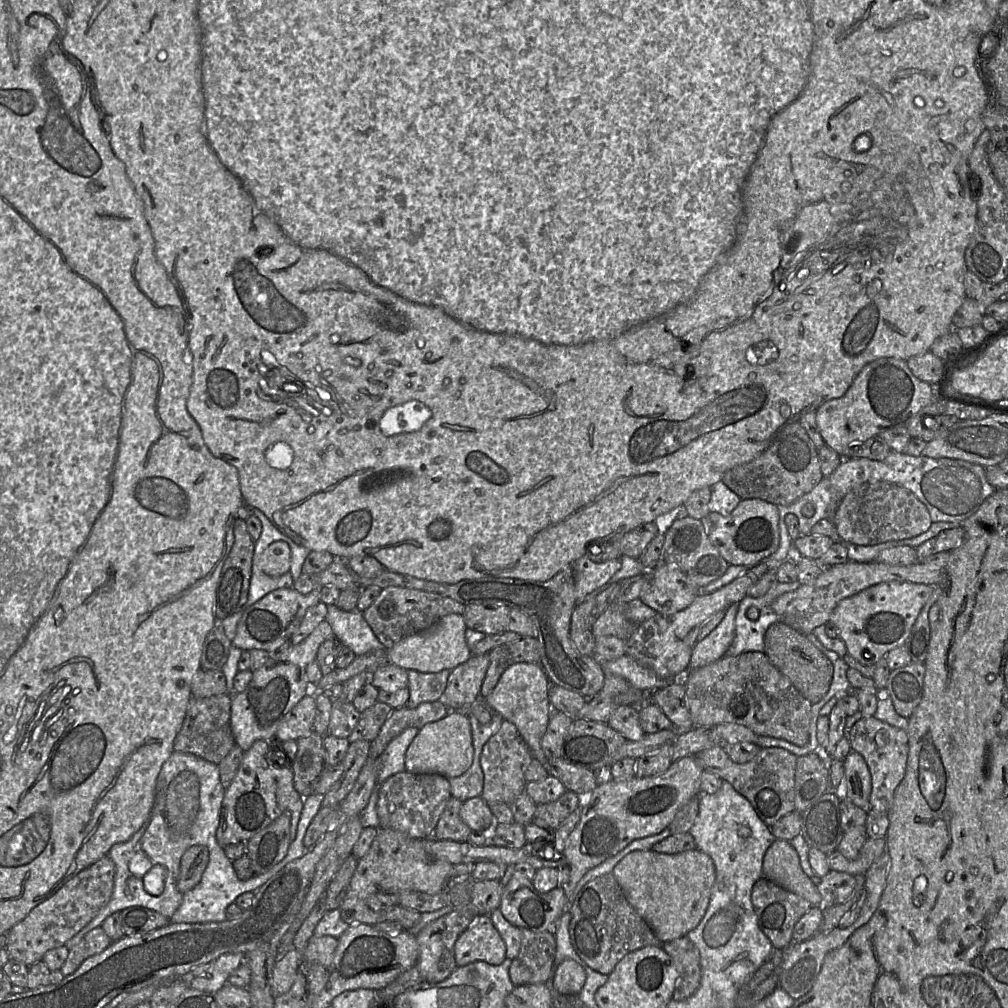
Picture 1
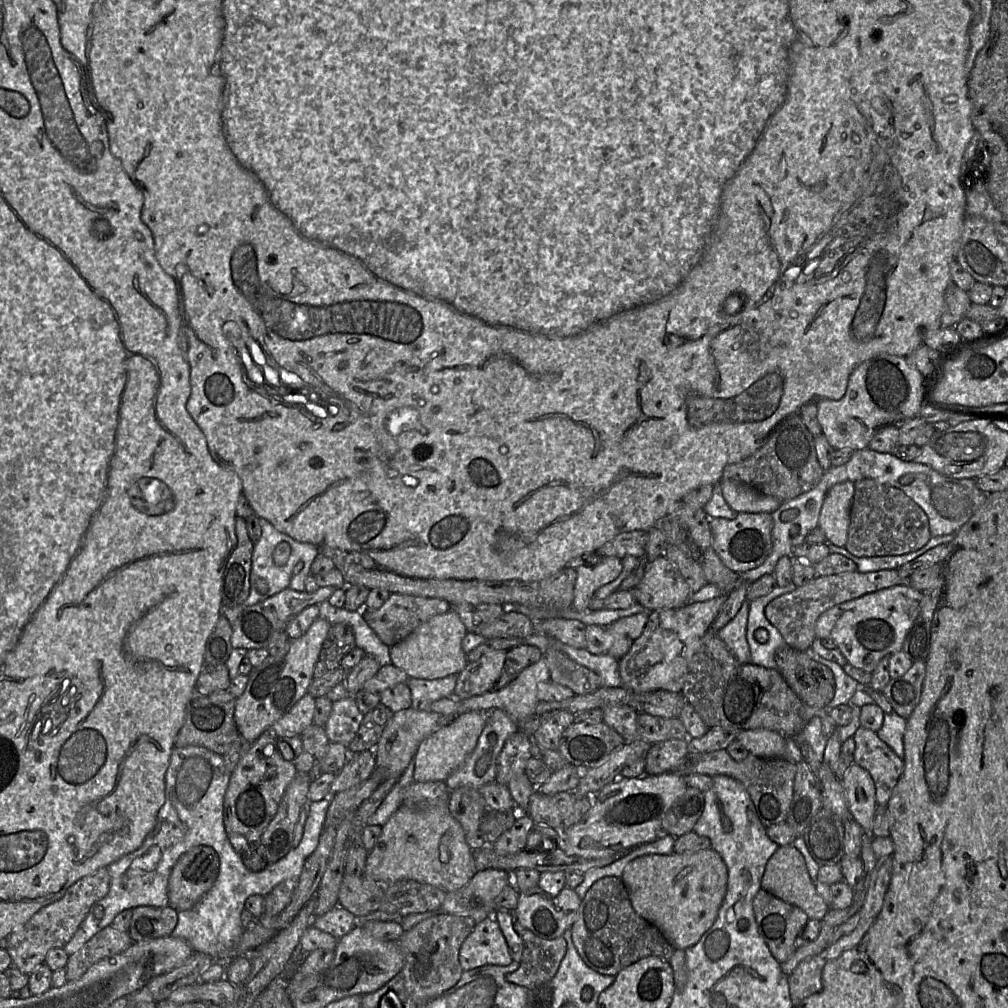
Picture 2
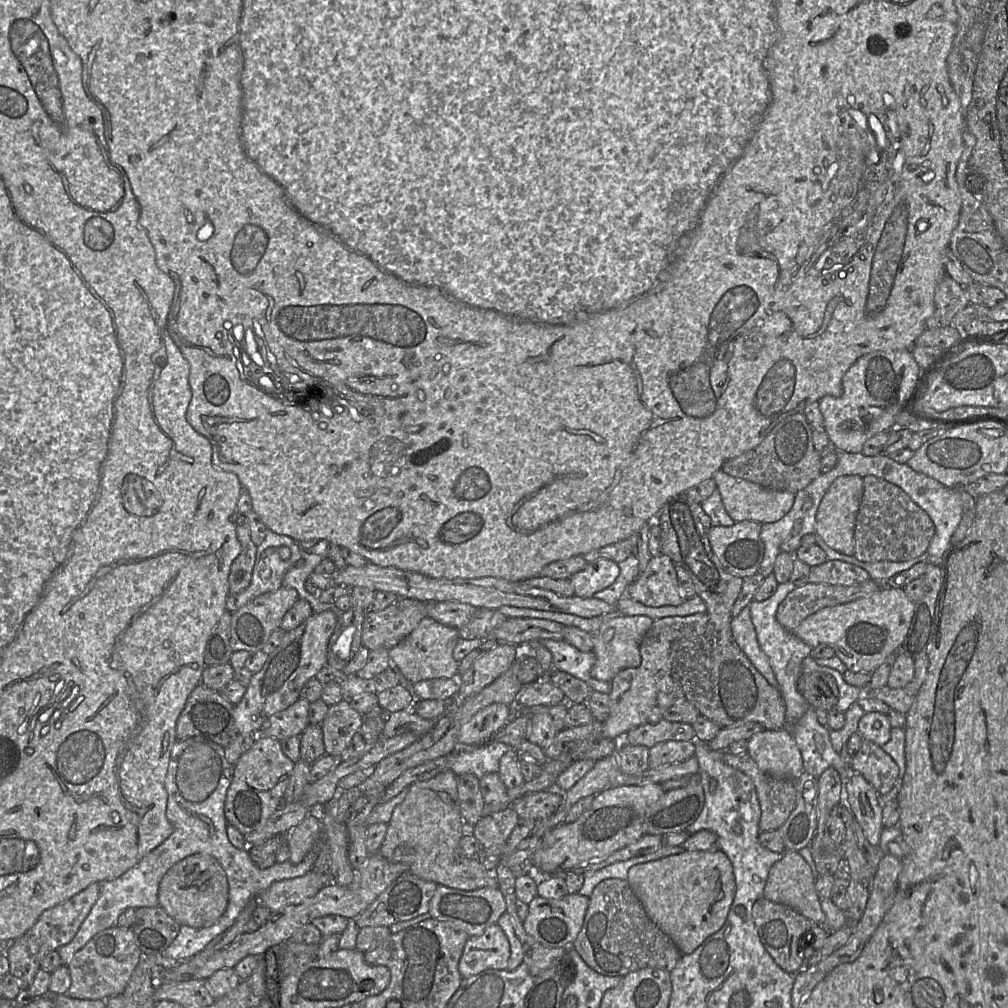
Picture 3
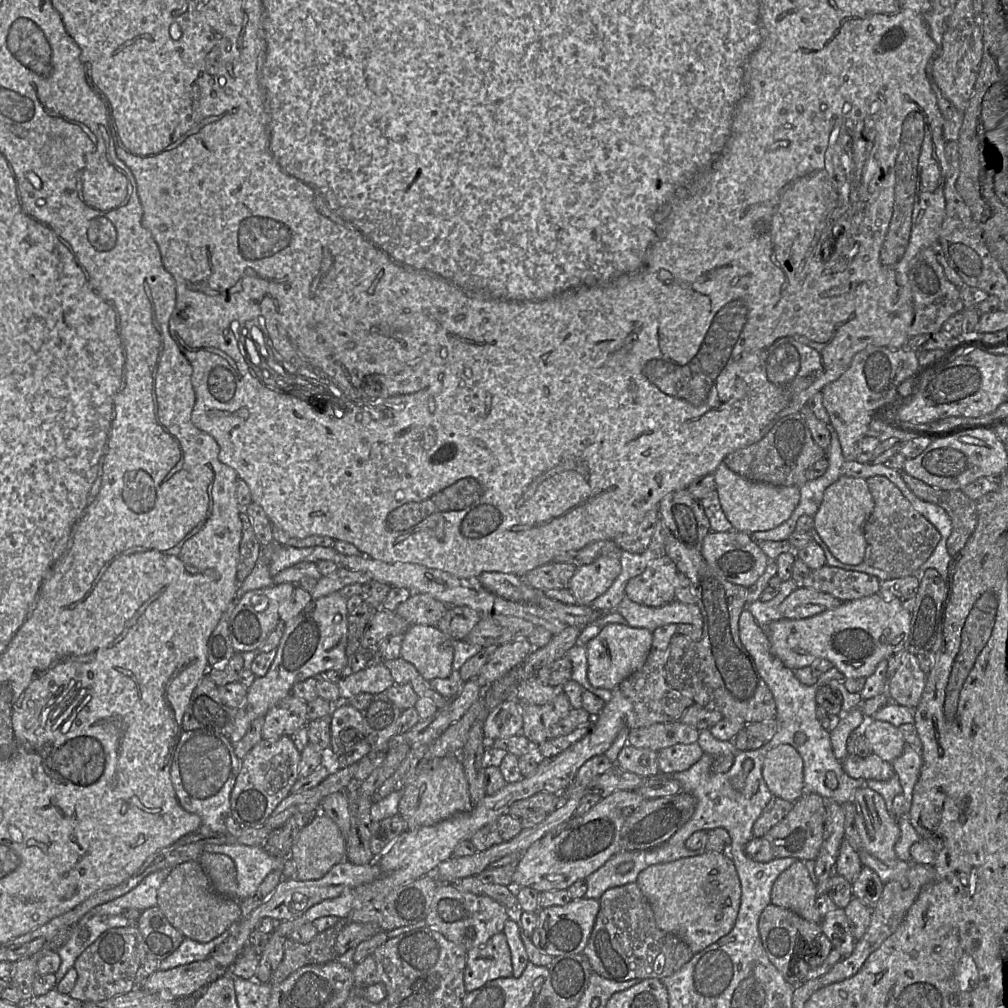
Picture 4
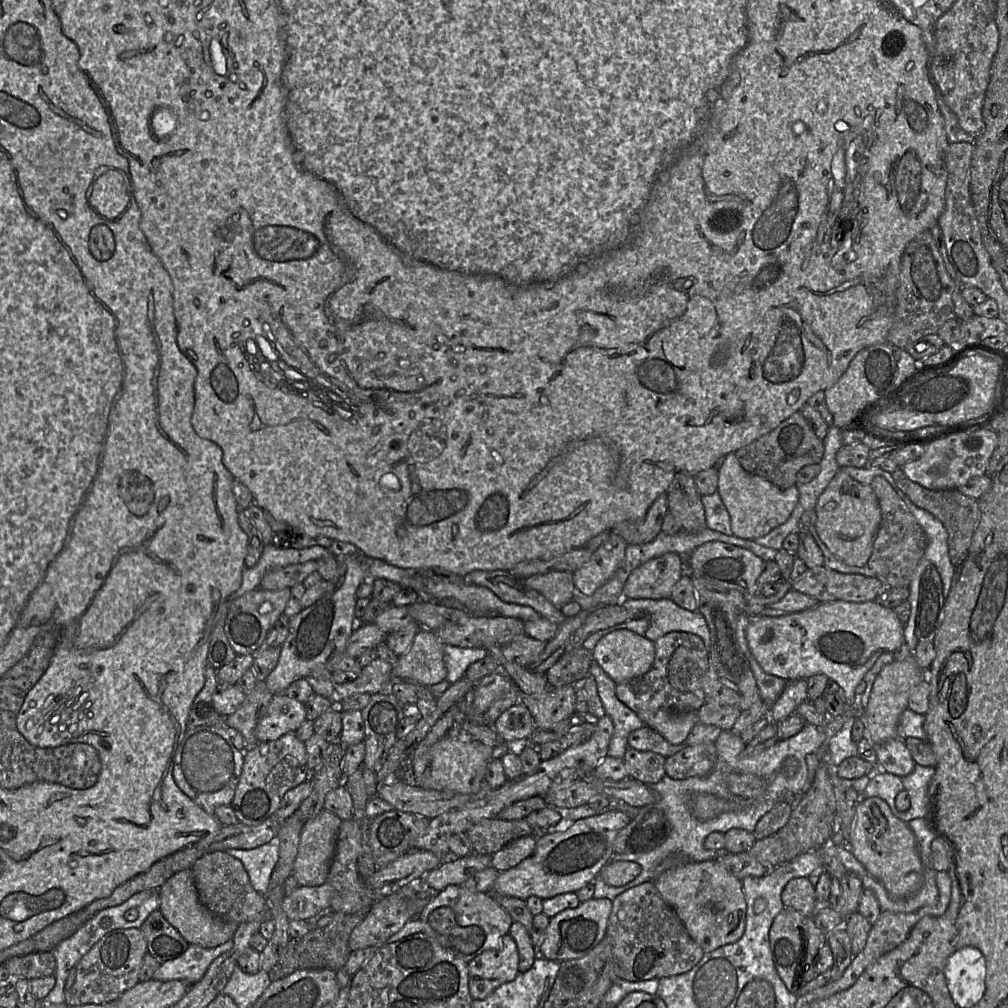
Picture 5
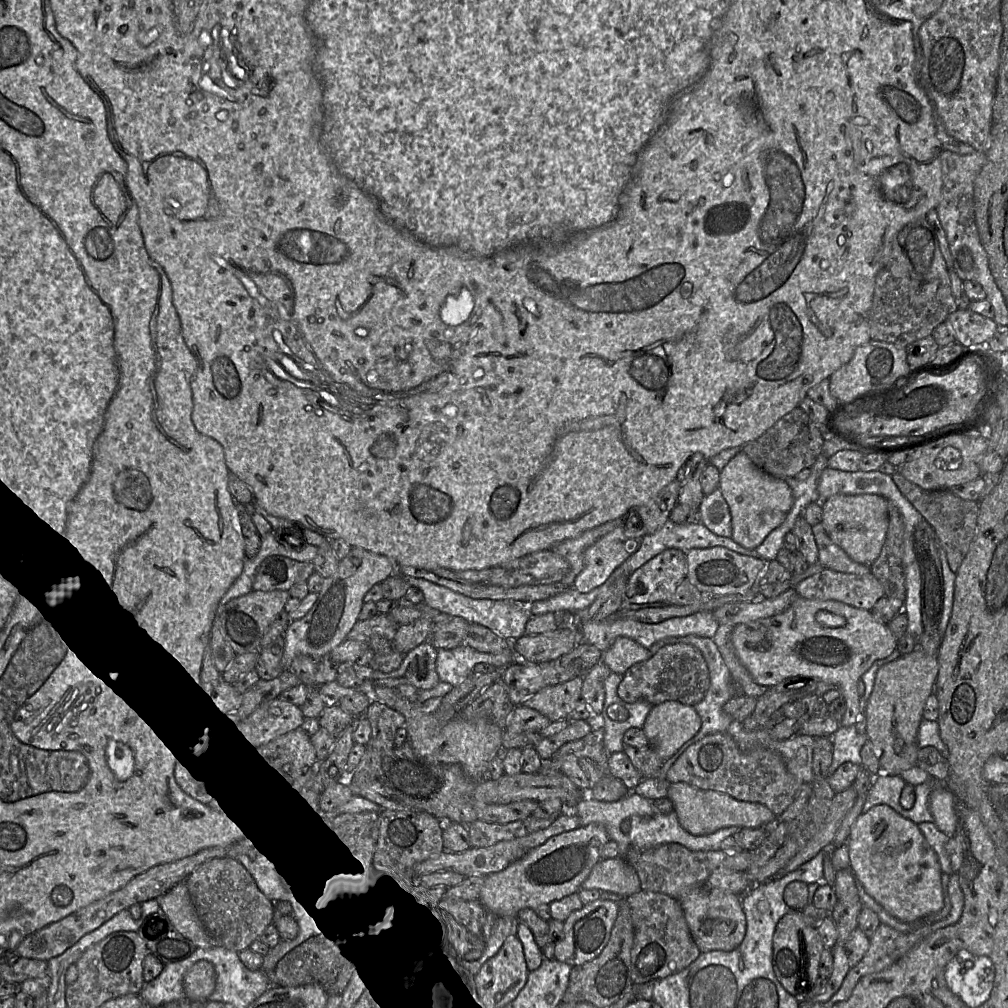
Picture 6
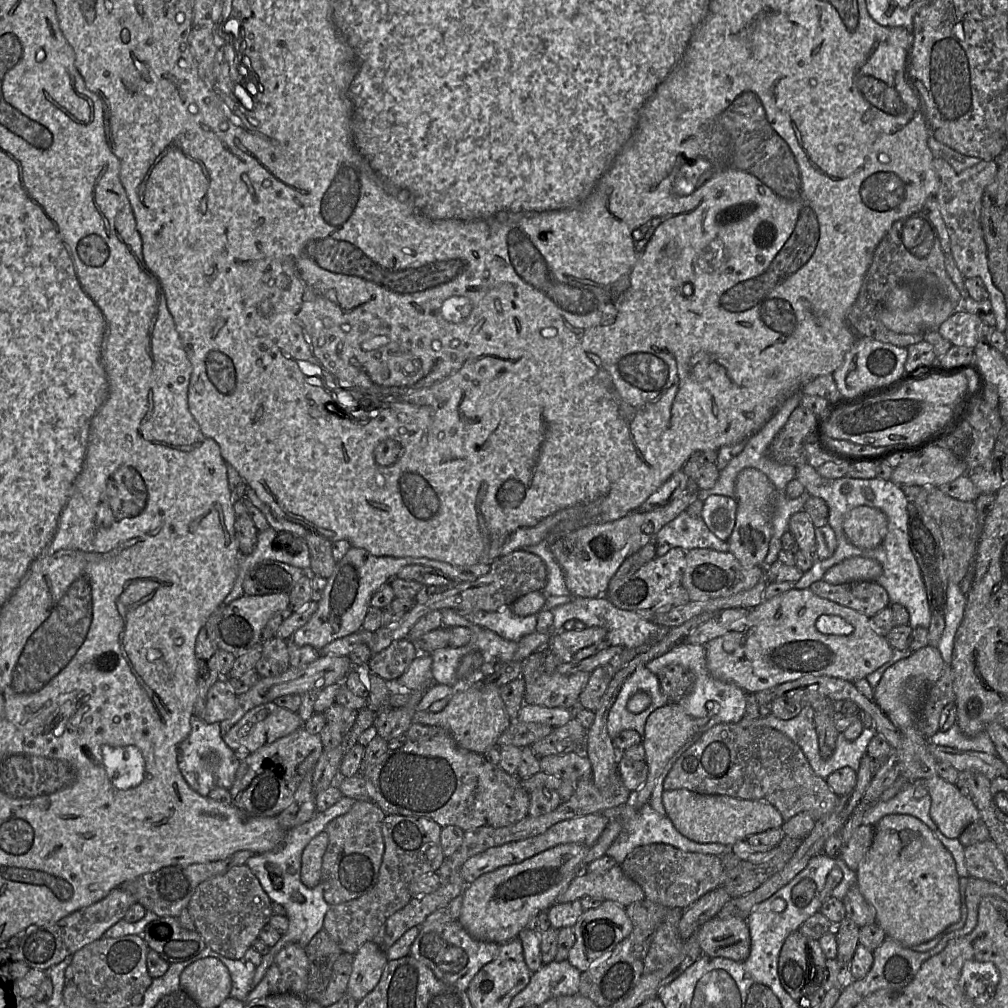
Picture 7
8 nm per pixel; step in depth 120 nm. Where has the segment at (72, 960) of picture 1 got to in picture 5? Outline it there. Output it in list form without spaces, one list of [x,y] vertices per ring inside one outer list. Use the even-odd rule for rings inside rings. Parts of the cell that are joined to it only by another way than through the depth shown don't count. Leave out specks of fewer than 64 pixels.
[[[140,928],[116,929],[107,933],[85,954],[76,965],[76,979],[71,988],[65,989],[68,1006],[104,1004],[116,1001],[139,980],[147,943]]]

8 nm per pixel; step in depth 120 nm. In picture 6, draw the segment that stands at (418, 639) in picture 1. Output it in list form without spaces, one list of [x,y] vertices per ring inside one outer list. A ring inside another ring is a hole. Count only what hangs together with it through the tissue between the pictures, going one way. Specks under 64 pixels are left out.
[[[423,642],[405,654],[399,668],[389,673],[371,669],[368,665],[353,665],[357,678],[369,691],[375,686],[396,688],[400,685],[412,685],[420,690],[436,687],[440,682],[436,671],[437,649]]]

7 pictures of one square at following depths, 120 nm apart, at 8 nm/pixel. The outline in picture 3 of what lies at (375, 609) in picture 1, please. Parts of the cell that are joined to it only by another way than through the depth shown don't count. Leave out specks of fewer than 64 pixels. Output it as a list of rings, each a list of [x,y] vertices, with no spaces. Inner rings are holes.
[[[398,598],[381,611],[368,610],[362,625],[362,645],[369,650],[390,650],[405,639],[427,616],[427,604],[416,599]]]

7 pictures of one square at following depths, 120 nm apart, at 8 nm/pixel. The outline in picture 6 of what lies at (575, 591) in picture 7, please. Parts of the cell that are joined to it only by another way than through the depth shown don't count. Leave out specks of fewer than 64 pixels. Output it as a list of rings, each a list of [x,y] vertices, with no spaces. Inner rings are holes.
[[[617,527],[599,538],[584,552],[584,568],[575,577],[572,587],[588,593],[607,581],[612,572],[640,546],[643,537],[634,536]]]

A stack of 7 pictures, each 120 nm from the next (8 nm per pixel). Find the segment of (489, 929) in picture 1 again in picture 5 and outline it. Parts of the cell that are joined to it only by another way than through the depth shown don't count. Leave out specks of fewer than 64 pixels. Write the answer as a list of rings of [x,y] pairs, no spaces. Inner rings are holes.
[[[504,935],[496,948],[486,950],[468,962],[469,992],[474,1000],[485,999],[519,972],[519,953],[514,939]]]

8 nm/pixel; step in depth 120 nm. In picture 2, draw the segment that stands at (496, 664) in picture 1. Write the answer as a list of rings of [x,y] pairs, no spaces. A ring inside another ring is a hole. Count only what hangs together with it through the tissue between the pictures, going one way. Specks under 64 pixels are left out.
[[[520,643],[506,652],[506,658],[499,679],[492,690],[499,690],[511,681],[526,667],[541,659],[542,653],[539,648]]]

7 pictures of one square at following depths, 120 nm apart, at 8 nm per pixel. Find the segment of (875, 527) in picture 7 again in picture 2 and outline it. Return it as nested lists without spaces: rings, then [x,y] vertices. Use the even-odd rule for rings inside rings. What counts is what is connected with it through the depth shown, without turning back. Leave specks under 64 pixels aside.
[[[844,481],[835,484],[824,498],[818,527],[825,536],[826,542],[845,547],[850,523],[850,509],[854,495],[854,482]]]

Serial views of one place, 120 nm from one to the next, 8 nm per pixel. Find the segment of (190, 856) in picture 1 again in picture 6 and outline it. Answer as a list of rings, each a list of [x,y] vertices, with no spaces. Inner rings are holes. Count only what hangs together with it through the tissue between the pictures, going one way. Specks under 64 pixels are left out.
[[[180,882],[156,898],[162,911],[174,928],[197,948],[217,946],[205,930],[193,906],[186,882]]]

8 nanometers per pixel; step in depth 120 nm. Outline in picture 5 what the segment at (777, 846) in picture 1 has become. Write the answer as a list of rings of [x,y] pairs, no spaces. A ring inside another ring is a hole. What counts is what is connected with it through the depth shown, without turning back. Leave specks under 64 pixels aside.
[[[806,877],[791,879],[781,893],[784,908],[791,908],[806,917],[813,918],[815,900],[814,886]]]

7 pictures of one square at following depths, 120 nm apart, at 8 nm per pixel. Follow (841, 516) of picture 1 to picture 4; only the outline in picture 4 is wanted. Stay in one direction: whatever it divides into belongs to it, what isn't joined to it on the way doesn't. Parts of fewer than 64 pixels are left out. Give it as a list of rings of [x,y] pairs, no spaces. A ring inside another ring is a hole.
[[[873,476],[866,481],[874,508],[864,526],[866,549],[863,562],[885,571],[891,579],[917,574],[938,545],[941,534],[926,517],[913,508],[888,478]]]

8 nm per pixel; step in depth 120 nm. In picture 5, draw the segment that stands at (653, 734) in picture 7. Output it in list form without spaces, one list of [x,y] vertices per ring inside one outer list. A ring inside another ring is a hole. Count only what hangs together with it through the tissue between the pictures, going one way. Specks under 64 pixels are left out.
[[[660,709],[651,716],[645,726],[658,732],[669,743],[677,745],[686,740],[696,721],[696,712]]]

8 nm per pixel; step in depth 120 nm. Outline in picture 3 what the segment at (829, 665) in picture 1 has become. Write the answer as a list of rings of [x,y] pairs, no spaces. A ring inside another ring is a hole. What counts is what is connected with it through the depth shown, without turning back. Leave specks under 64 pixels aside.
[[[791,581],[778,584],[776,592],[771,597],[764,601],[752,600],[749,604],[751,621],[755,627],[760,648],[769,658],[785,702],[785,720],[788,729],[797,723],[809,707],[827,712],[833,709],[846,712],[853,703],[859,701],[866,690],[849,685],[842,673],[827,666],[819,666],[818,672],[802,672],[802,661],[811,654],[813,648],[793,632],[785,630],[776,619],[779,604],[795,588],[796,585]]]

